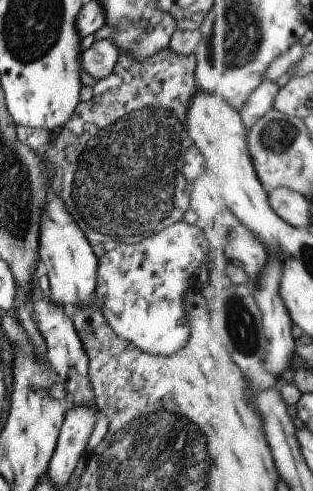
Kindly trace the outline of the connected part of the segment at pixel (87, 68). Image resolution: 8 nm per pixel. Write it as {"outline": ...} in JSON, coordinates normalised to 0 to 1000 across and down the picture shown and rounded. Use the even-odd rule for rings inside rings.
{"outline":[[[351,77],[300,84],[288,98],[259,106],[259,143],[284,151],[300,165],[323,163],[358,149],[380,110]]]}

